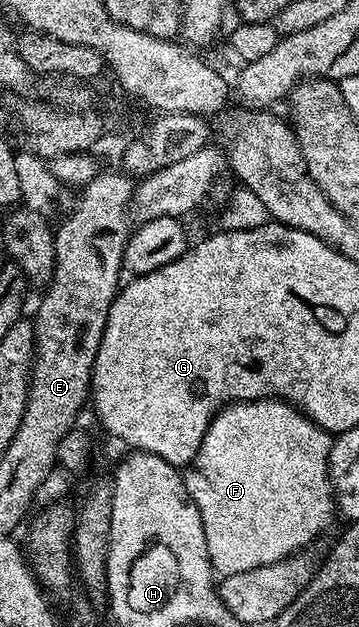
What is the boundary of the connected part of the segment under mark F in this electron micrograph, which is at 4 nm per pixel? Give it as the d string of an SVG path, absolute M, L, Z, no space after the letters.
M260 398L257 402L234 402L216 413L202 440L200 451L196 453L194 460L188 463L183 476L188 495L192 497L202 516L202 528L206 532L206 552L212 561L212 569L217 575L248 572L299 555L303 546L310 545L331 524L332 516L334 518L334 503L332 484L328 476L328 457L333 439L333 435L323 430L317 422L312 422L296 407L289 402L280 401L279 398Z

